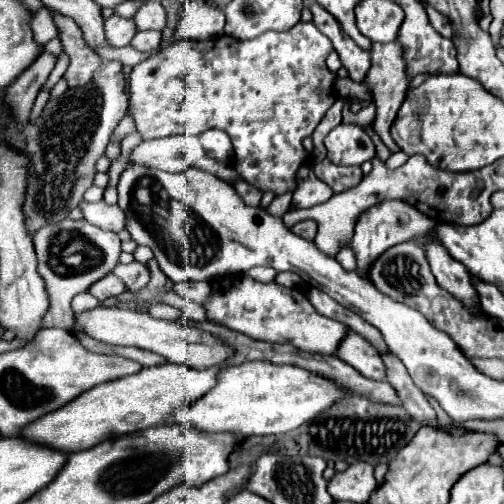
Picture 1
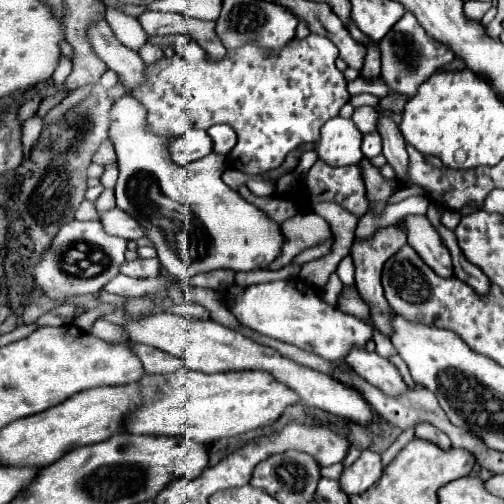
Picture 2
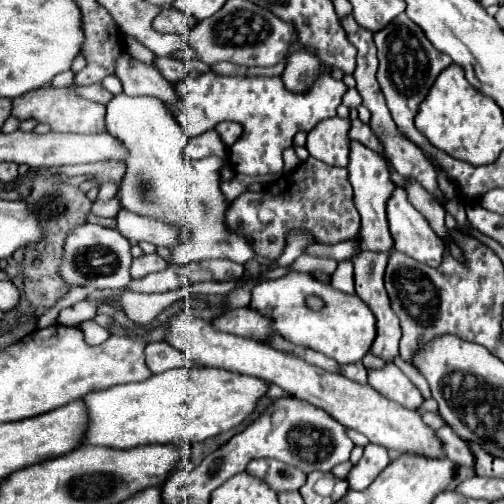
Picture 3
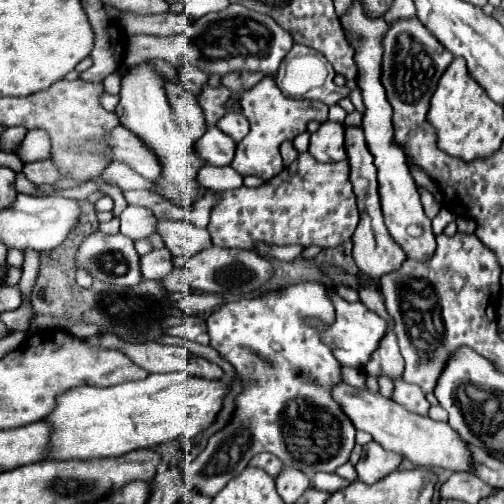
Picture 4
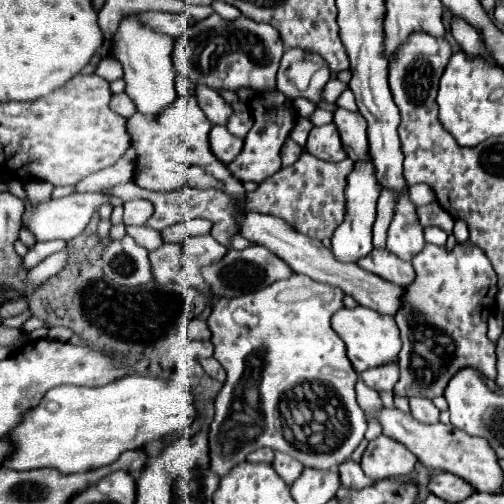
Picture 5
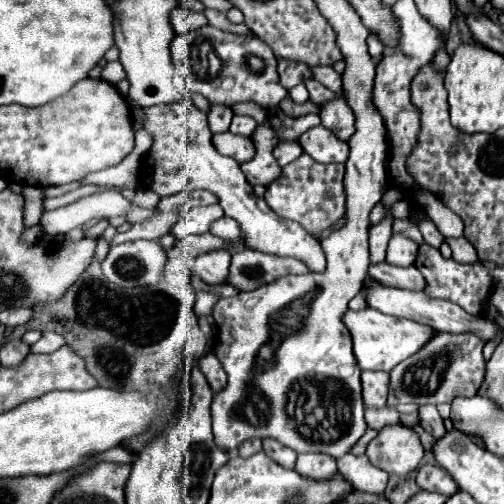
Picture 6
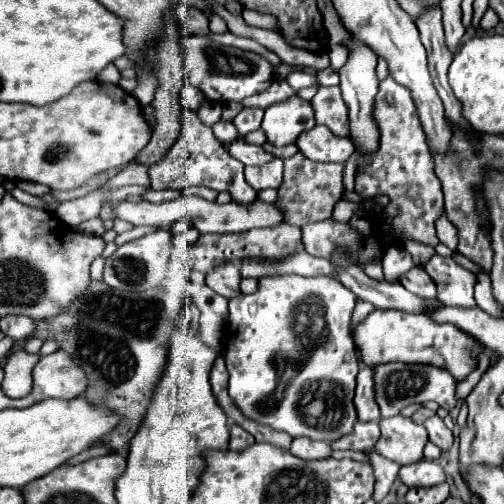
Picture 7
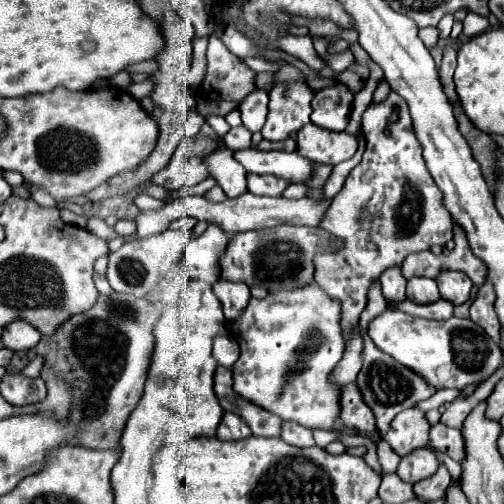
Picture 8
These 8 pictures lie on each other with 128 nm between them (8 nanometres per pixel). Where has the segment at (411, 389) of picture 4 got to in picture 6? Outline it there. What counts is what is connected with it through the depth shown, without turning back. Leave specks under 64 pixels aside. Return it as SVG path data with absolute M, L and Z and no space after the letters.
M422 404L422 406L418 406L418 418L420 418L420 426L422 426L428 434L432 434L434 438L444 436L444 432L446 432L444 420L440 418L436 406L432 406L432 404Z

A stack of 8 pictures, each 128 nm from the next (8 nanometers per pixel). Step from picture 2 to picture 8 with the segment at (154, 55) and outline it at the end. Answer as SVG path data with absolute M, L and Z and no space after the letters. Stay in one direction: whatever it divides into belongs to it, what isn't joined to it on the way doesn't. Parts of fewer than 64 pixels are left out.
M240 126L240 128L230 128L230 132L224 134L222 140L230 150L240 150L240 148L250 146L250 136L252 136L252 132L248 132L248 128Z

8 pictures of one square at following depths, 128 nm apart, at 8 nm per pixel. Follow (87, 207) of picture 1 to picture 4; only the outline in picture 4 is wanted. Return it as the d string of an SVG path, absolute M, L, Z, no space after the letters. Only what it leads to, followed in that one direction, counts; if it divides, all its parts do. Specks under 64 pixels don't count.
M156 220L156 234L162 236L166 248L174 256L190 258L196 252L210 248L210 234L208 230L196 228L190 220Z

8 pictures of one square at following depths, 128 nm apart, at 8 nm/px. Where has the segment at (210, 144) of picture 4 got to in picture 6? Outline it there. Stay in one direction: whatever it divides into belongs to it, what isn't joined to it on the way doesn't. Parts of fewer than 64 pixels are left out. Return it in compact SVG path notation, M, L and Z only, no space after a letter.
M222 132L222 134L214 134L212 142L214 142L214 146L220 154L230 156L230 158L238 160L240 164L254 156L254 144L246 136L238 136L238 134L232 134L232 132Z

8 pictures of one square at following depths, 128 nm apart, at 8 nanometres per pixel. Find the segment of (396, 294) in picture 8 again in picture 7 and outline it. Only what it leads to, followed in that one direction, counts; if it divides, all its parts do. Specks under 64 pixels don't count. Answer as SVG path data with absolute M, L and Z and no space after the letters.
M390 246L382 256L382 264L384 264L384 278L388 282L398 282L398 276L414 268L410 252L404 250L402 246Z

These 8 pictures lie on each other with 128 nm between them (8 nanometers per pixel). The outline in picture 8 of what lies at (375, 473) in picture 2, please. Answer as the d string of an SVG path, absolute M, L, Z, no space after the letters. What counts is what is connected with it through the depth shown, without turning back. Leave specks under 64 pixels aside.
M408 408L396 414L390 430L384 434L384 440L398 456L406 456L428 444L428 432L430 422L424 418L424 412L418 408Z

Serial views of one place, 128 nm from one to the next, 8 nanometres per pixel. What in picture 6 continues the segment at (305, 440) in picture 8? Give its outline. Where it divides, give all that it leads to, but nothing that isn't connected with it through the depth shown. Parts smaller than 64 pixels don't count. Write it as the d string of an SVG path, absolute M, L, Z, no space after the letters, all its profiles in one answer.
M298 454L296 472L308 480L330 480L338 474L336 460L326 454Z

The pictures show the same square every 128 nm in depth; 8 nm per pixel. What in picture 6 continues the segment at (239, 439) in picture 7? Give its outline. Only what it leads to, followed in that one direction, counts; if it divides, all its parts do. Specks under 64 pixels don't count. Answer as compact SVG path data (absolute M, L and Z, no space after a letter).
M254 438L254 440L246 440L246 442L238 448L238 454L240 454L242 458L248 458L248 456L260 452L260 450L262 450L262 440L260 440L260 438Z

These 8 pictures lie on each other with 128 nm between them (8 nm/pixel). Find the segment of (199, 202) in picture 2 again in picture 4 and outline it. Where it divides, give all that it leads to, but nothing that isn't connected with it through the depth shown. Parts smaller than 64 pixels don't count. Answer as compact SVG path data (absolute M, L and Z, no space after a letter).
M150 62L140 64L130 70L128 76L122 78L122 90L120 90L120 102L116 106L116 116L124 128L134 132L146 148L150 148L162 166L162 176L156 180L150 188L150 192L170 200L172 204L182 206L184 210L190 210L198 198L206 194L206 188L198 182L198 170L204 166L204 162L198 158L198 154L192 148L192 142L186 138L186 134L180 132L180 124L176 124L176 116L166 100L164 92L164 80L156 72Z

